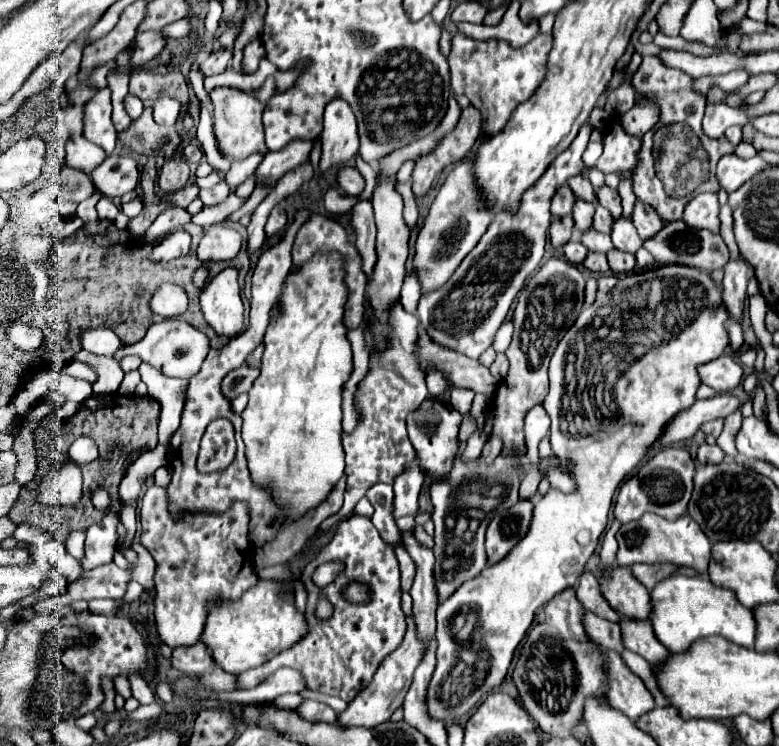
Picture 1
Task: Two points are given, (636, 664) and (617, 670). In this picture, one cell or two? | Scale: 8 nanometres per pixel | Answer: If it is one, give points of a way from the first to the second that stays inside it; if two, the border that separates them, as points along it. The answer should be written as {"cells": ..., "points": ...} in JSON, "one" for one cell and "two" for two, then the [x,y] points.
{"cells":"two","points":[[621,654],[626,666],[644,681],[646,688],[654,696],[657,707]]}

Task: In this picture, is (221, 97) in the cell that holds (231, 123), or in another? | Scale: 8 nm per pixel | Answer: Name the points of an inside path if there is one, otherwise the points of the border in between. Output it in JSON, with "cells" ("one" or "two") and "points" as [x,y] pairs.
{"cells":"one","points":[[232,102],[226,93]]}

